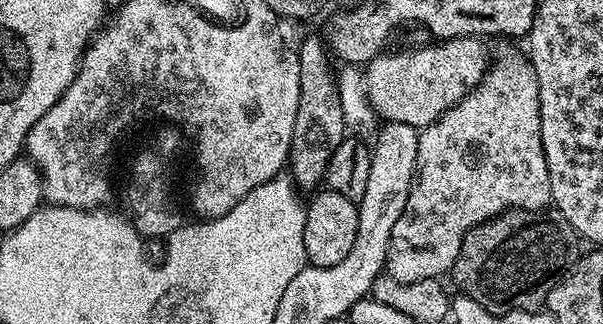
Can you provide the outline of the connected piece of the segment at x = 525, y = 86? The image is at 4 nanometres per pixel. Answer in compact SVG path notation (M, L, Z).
M503 42L499 49L494 49L493 63L488 67L487 73L483 76L481 83L476 86L471 93L461 102L457 102L441 118L437 118L428 128L419 132L417 142L417 166L415 167L415 181L409 194L409 202L405 202L405 210L401 210L401 218L393 226L393 234L389 238L389 250L387 251L386 275L391 276L397 282L421 282L422 280L434 280L443 278L450 273L451 267L455 264L457 254L461 250L461 242L473 226L484 224L486 220L491 220L506 212L509 208L524 208L530 212L537 212L546 209L551 204L551 187L549 186L549 166L545 164L545 146L541 142L541 102L539 101L539 87L535 71L530 59L523 56L514 48L514 43Z

